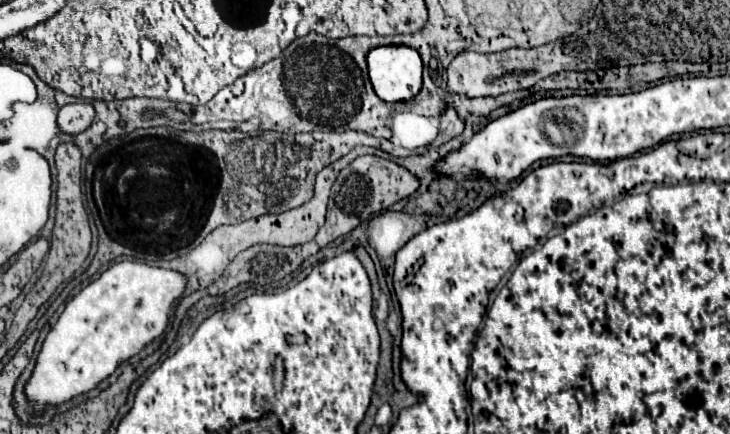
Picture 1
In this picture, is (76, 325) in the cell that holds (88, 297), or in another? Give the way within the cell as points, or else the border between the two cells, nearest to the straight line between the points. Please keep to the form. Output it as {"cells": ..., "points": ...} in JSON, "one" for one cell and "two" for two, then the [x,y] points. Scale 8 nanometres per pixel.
{"cells":"one","points":[[78,311]]}

